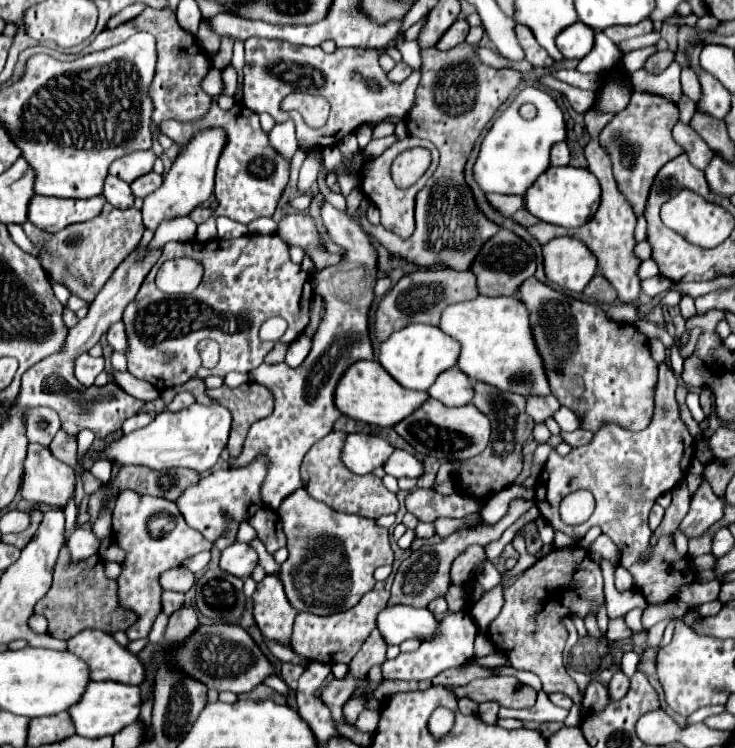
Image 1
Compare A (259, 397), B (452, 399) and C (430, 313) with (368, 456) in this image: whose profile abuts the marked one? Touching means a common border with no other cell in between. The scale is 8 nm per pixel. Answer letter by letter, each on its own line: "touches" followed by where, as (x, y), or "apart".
A: apart
B: apart
C: apart

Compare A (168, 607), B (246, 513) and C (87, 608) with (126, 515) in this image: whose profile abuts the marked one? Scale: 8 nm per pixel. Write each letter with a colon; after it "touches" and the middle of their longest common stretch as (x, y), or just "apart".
A: touches (161, 601)
B: touches (190, 525)
C: touches (124, 608)

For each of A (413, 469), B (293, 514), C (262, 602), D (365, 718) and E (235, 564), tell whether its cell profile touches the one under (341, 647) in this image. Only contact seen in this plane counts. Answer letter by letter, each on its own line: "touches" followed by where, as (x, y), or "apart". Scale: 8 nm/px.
A: apart
B: touches (337, 611)
C: touches (292, 631)
D: apart
E: apart

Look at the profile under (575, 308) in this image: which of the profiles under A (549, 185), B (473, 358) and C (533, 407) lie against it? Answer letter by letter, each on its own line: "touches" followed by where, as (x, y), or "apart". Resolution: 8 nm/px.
A: apart
B: touches (536, 343)
C: touches (556, 398)

